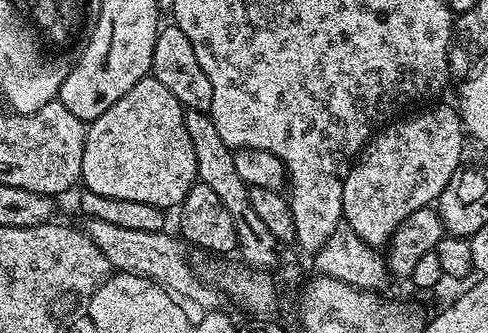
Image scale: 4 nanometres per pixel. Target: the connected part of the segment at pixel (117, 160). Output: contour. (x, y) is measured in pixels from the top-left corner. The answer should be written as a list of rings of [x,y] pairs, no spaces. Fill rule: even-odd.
[[[146,77],[126,93],[126,97],[118,97],[106,113],[87,124],[82,153],[82,169],[80,177],[83,186],[94,193],[102,193],[102,197],[118,197],[122,201],[146,201],[146,205],[154,205],[161,209],[179,208],[180,202],[190,193],[196,182],[196,158],[194,145],[190,145],[190,133],[186,133],[184,112],[186,108],[180,104],[178,97],[162,85],[155,77]]]

